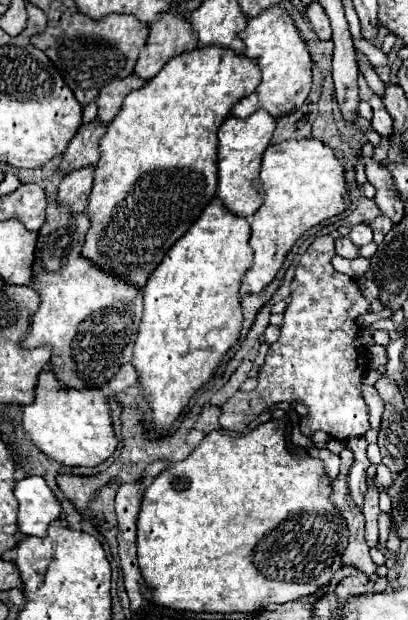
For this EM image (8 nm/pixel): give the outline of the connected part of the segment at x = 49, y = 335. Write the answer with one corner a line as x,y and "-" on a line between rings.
49,202
47,204
47,220
43,224
43,228
39,230
39,236
37,236
37,246
35,246
35,260
33,260
33,280
31,284
35,286
37,294
41,296
41,304
39,304
39,310
35,312
33,316
33,322
31,322
31,332
27,334
27,338
21,342
21,348
29,350
29,348
39,348
39,346
49,346
51,348
51,360
49,360
49,366
53,370
53,374
57,376
57,380
65,386
65,388
73,388
73,390
83,390
83,388
103,388
117,372
123,364
127,364
131,360
131,354
133,354
133,344
135,344
135,336
137,336
137,326
139,326
139,320
141,320
141,314
143,314
143,294
141,292
135,292
133,288
127,288
127,284
119,284
119,280
111,280
111,276
103,276
103,272
99,272
99,268
95,268
93,264
87,264
87,260
83,260
83,256
79,256
81,252
81,238
85,236
87,232
87,214
79,214
79,216
69,216
67,208
55,204
55,202

